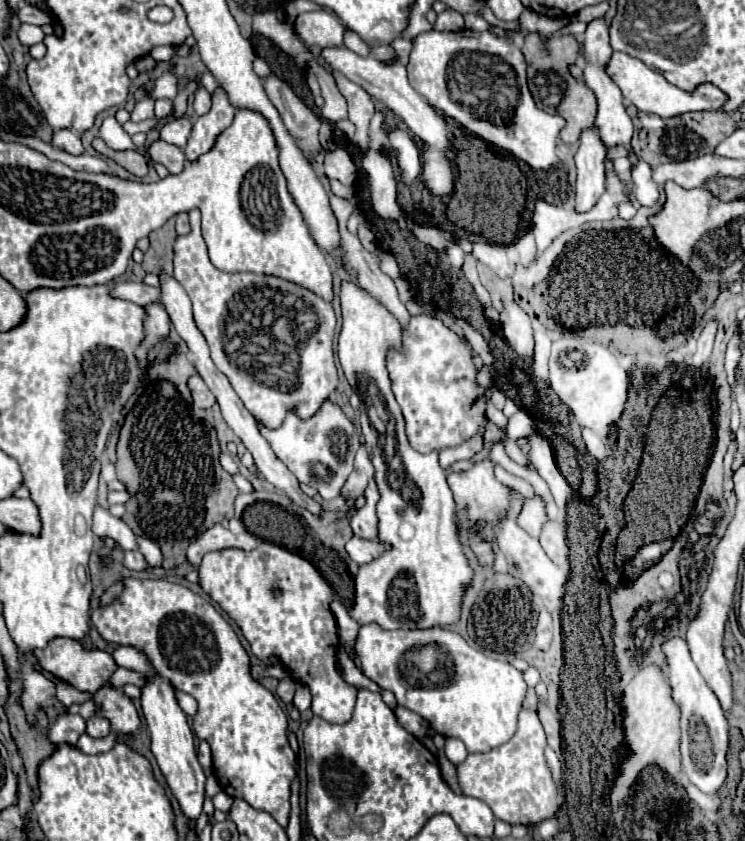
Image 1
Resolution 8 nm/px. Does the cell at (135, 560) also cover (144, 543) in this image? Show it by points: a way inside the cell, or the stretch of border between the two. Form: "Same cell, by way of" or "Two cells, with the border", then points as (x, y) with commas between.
Two cells, with the border (138, 551), (141, 552), (143, 556), (145, 556), (146, 562), (152, 567), (153, 570)

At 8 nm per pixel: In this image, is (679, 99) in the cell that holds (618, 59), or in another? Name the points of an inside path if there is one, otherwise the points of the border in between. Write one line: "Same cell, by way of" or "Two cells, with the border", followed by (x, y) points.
Same cell, by way of (646, 81)

